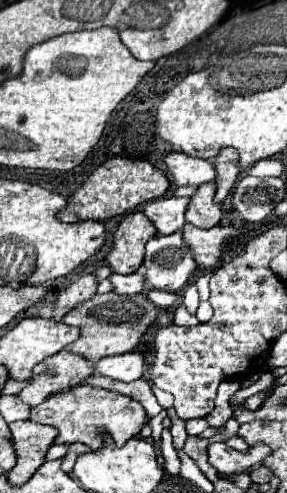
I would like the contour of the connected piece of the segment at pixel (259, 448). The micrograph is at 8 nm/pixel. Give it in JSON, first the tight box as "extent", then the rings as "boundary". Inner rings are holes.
{"extent":[209,444,271,476],"boundary":[[[213,444],[209,448],[209,464],[221,474],[221,476],[231,476],[249,470],[255,464],[261,464],[263,458],[271,454],[271,448],[265,444],[249,446],[247,452],[239,452],[229,448],[227,444]]]}

